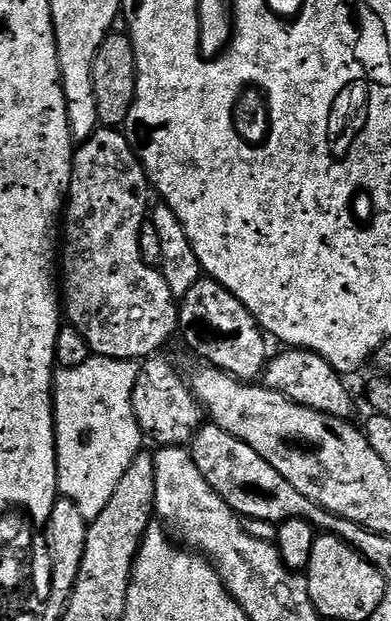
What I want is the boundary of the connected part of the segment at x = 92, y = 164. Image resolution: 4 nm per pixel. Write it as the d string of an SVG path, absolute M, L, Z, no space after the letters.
M100 128L78 143L65 203L67 247L61 250L61 294L65 299L66 321L85 338L90 353L100 358L146 360L158 355L179 329L177 300L169 292L162 269L145 264L142 259L139 241L143 223L149 218L147 190L149 194L145 168L122 129Z

